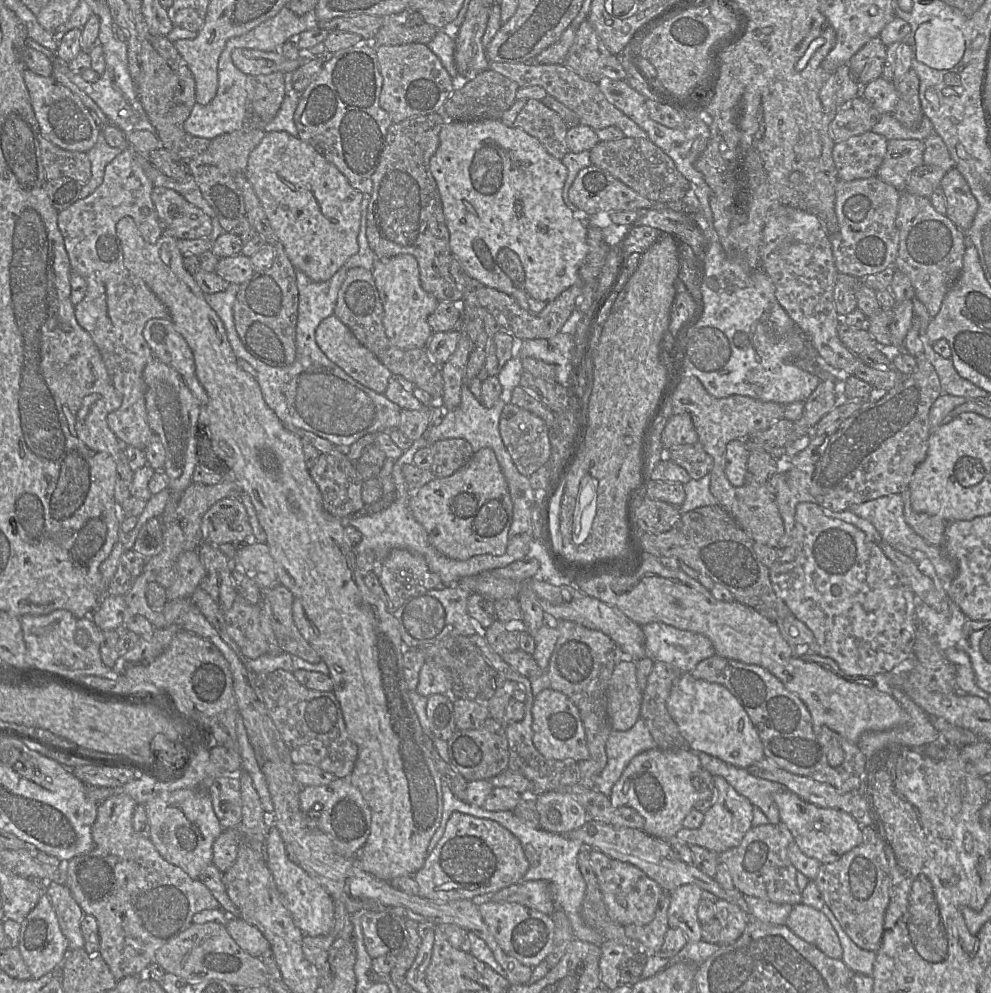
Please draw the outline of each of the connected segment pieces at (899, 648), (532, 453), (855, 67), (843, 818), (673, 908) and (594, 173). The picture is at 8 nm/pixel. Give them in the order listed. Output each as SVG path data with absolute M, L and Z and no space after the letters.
M798 503L792 539L779 552L778 558L769 567L769 573L777 597L813 633L818 655L834 660L846 675L874 677L890 673L912 655L916 640L917 597L879 544L869 541L866 534L853 524L827 515L815 503Z
M507 403L500 415L499 431L521 474L529 477L549 460L549 428L537 415Z
M875 37L855 53L848 62L852 76L861 86L881 77L886 47L879 37Z
M788 789L774 794L782 822L791 832L799 849L821 864L837 861L843 854L859 846L863 841L861 825L847 812L832 808L821 808L806 802Z
M686 884L671 892L668 909L669 927L681 929L689 942L702 940L702 924L697 916L702 891L697 885Z
M595 165L579 171L568 197L577 209L588 215L653 208L653 201Z

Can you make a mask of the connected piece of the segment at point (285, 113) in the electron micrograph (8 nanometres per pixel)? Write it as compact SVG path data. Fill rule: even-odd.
M284 73L285 94L282 104L275 117L262 128L265 132L285 131L292 136L298 137L298 130L294 122L294 113L296 111L300 94L294 90L292 85L292 73Z

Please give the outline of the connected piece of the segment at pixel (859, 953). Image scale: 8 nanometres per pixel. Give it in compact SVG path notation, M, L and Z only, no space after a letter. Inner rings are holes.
M826 904L823 905L821 911L826 915L837 932L843 948L843 962L855 973L873 976L876 952L867 951L857 946L843 930L841 924Z

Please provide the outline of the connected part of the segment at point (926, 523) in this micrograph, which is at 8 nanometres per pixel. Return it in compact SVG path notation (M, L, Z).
M909 488L902 492L902 496L904 518L907 524L929 544L942 546L947 522L940 517L914 511L911 506Z

